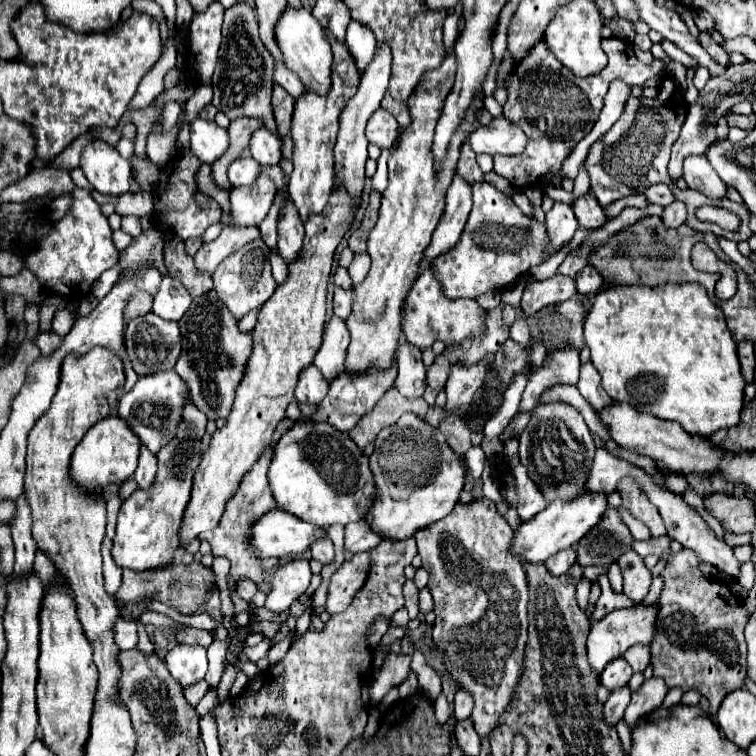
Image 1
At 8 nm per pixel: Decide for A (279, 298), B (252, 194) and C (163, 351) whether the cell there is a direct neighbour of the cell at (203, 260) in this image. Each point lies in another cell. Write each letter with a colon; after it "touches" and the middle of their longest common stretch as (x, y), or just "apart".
A: apart
B: touches (244, 225)
C: apart

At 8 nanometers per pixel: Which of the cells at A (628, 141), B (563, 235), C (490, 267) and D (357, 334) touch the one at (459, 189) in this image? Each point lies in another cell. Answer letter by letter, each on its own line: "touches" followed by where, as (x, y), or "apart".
A: apart
B: apart
C: touches (462, 229)
D: touches (438, 223)

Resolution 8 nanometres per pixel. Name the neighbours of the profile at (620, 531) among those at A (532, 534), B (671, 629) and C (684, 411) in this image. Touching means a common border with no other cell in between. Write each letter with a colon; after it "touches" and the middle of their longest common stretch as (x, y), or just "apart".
A: touches (592, 527)
B: apart
C: apart

